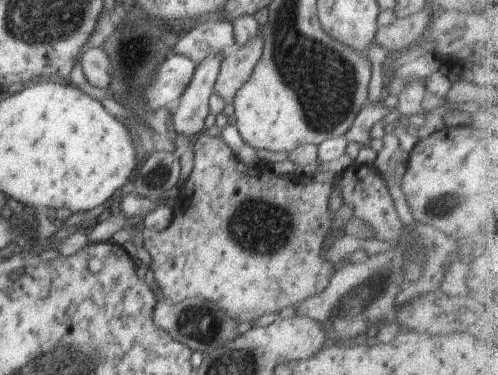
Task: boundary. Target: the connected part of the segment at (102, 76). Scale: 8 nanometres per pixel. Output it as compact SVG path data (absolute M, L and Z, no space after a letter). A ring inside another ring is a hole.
M102 46L86 48L79 58L85 80L92 88L103 91L110 82L110 63Z

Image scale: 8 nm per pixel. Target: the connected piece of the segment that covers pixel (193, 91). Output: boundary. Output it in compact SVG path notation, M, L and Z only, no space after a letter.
M225 53L211 54L197 64L192 80L180 98L174 115L177 133L192 136L203 132L206 116L209 114L208 98L215 90L214 85Z

